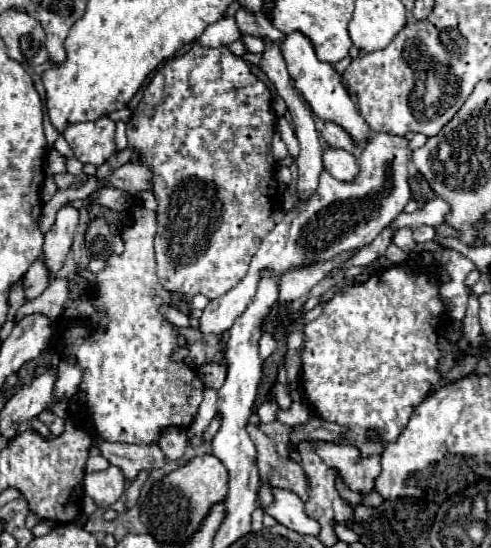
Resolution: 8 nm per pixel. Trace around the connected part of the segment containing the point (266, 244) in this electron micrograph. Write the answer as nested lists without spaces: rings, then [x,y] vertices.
[[[376,134],[368,140],[362,154],[356,158],[358,174],[350,182],[340,182],[326,170],[320,174],[318,190],[304,200],[296,200],[294,206],[284,214],[284,220],[262,240],[258,252],[250,262],[248,274],[224,296],[210,300],[200,318],[200,330],[210,334],[228,332],[234,320],[244,314],[246,306],[254,300],[258,278],[262,270],[280,278],[294,266],[310,266],[314,262],[328,262],[340,252],[356,252],[368,244],[404,210],[412,198],[408,186],[408,140],[392,134]]]

